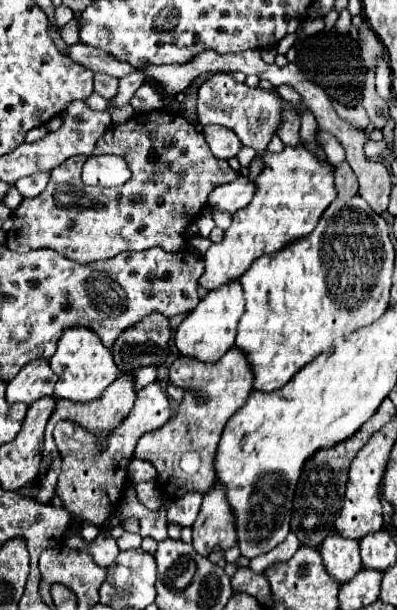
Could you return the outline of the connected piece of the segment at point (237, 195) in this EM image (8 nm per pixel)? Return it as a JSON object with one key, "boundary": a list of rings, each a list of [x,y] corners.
{"boundary":[[[238,177],[232,183],[220,185],[208,195],[208,213],[212,211],[224,211],[224,213],[236,213],[238,209],[246,207],[254,195],[254,183],[246,177]]]}

